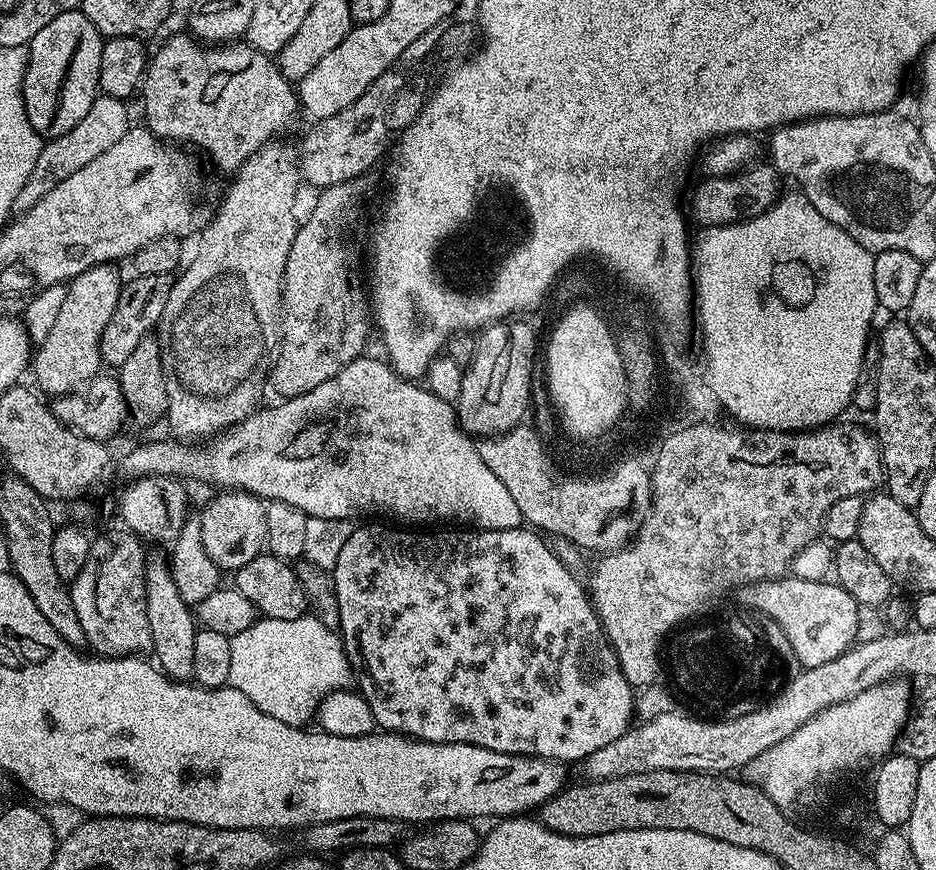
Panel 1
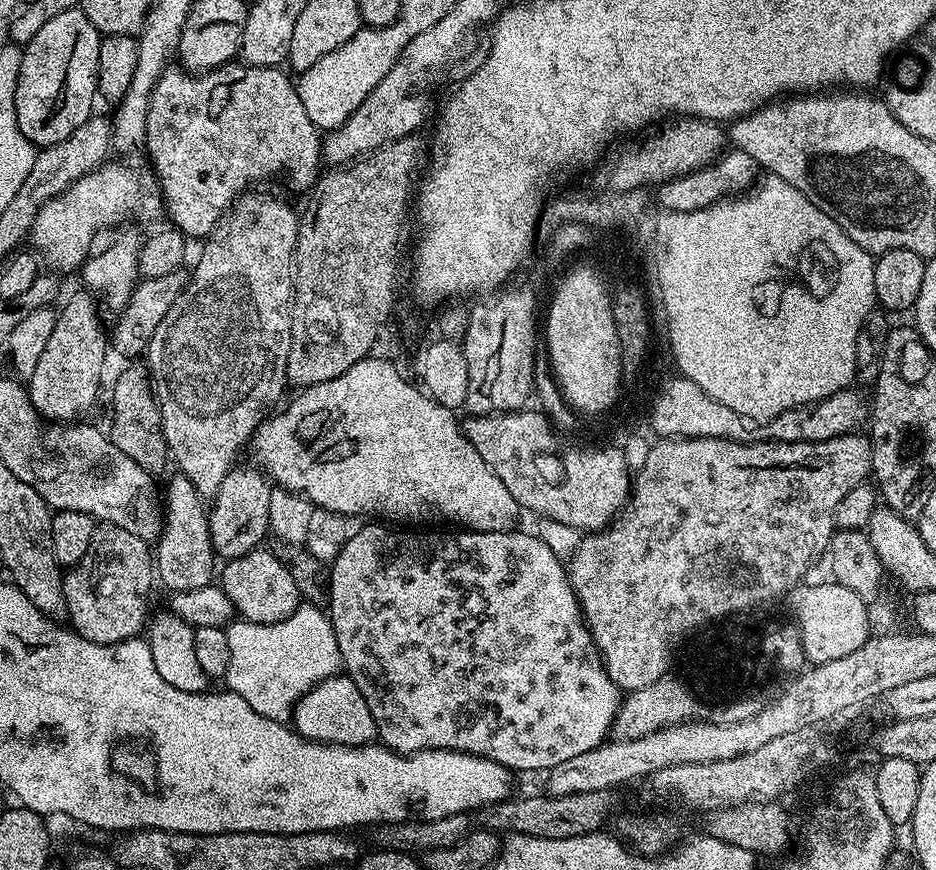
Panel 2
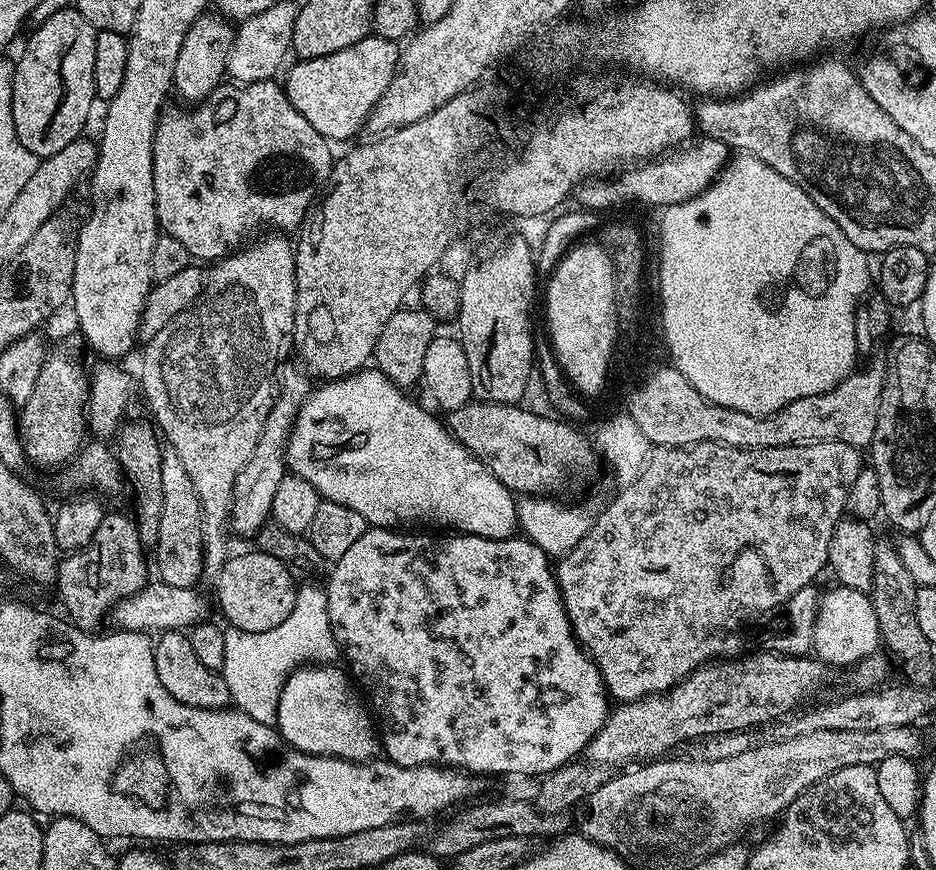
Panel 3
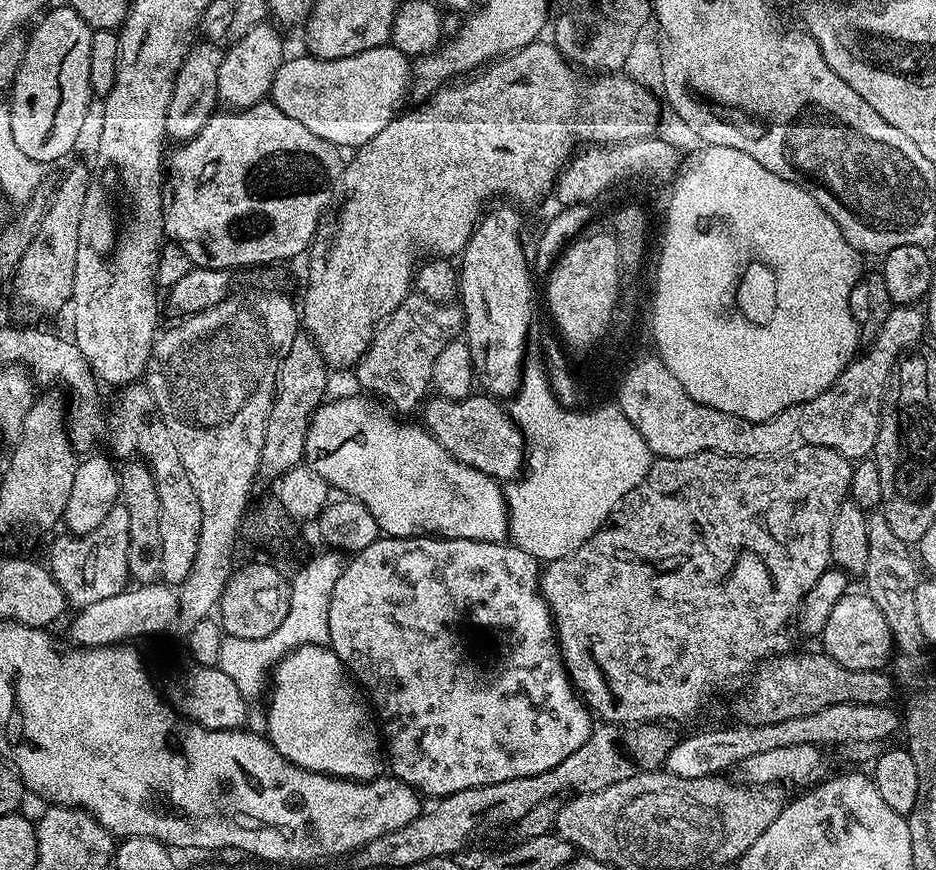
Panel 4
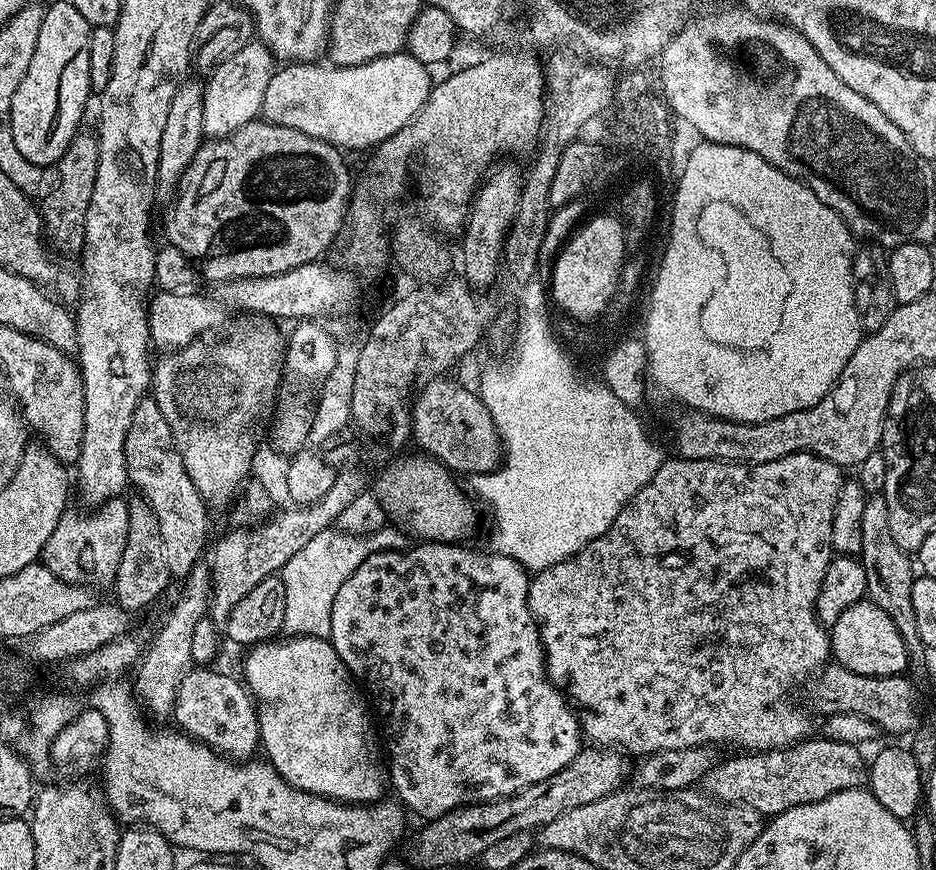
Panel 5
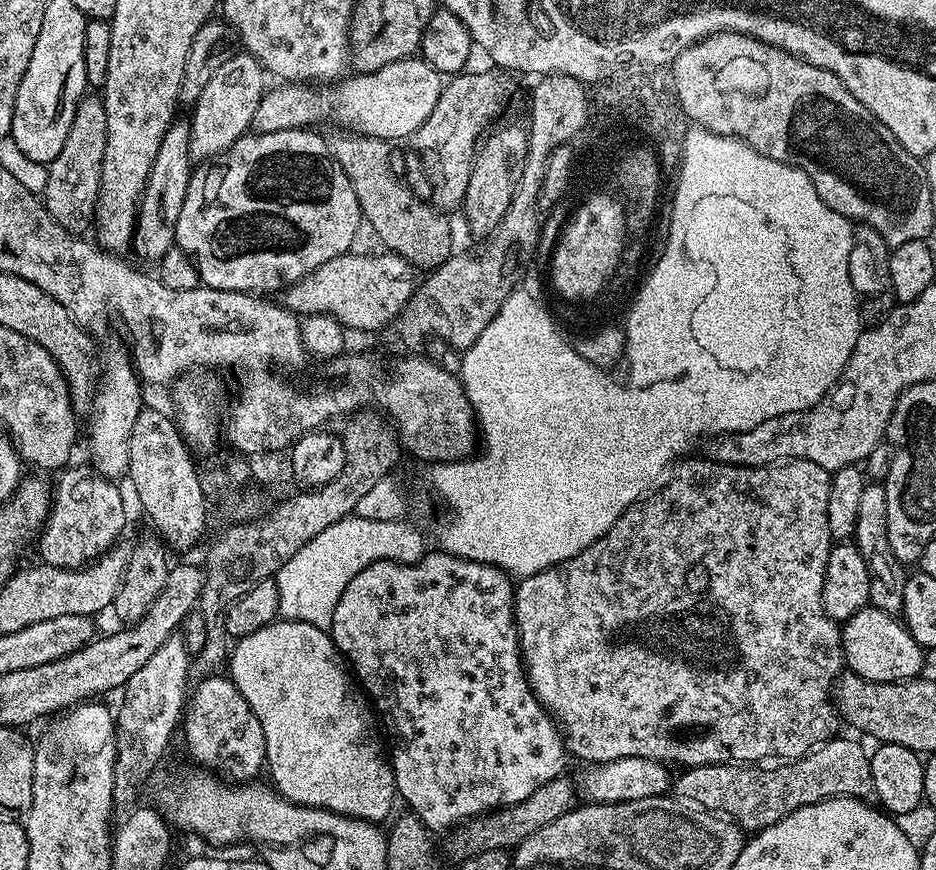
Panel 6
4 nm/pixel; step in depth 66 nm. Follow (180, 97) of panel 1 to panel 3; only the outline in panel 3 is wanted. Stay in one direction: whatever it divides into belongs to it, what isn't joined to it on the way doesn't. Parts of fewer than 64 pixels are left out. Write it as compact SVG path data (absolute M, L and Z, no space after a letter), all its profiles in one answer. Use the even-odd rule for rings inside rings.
M270 79L259 80L257 84L231 86L232 88L221 86L213 90L206 99L200 101L191 110L188 110L192 112L183 112L180 108L169 107L160 113L160 121L156 124L156 133L154 134L154 154L152 155L156 222L162 229L163 235L178 238L178 242L182 242L182 246L186 246L188 253L197 261L215 262L232 255L253 235L251 232L259 224L273 224L276 227L273 229L276 230L288 230L284 228L296 227L299 229L305 223L310 209L317 203L318 197L325 191L326 185L332 179L333 145L322 134L318 134L318 130L314 130L314 126L310 126L310 122L306 122L306 118L302 118L302 114L298 114L298 110L294 110L287 92L279 83L276 83L275 79Z

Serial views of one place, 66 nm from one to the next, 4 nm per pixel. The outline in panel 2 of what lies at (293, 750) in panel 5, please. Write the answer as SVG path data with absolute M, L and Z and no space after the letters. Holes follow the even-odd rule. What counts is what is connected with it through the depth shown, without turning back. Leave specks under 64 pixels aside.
M346 674L332 676L314 686L296 704L294 728L308 740L317 740L320 744L341 744L342 746L359 746L370 744L377 739L374 714L362 698L362 690Z

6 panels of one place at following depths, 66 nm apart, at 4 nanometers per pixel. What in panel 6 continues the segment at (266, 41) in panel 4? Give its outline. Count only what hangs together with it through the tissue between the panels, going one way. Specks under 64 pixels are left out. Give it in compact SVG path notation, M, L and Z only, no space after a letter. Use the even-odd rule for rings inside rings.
M239 54L213 67L206 82L206 90L196 100L191 109L190 150L193 161L204 162L225 152L238 137L252 128L254 110L266 91L266 73L263 66L253 56Z

